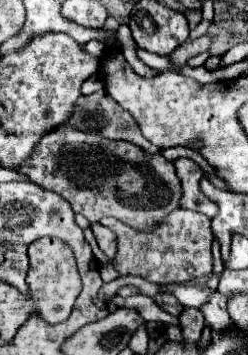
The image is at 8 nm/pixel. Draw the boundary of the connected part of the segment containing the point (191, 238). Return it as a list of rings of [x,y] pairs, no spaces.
[[[176,209],[160,223],[156,233],[138,233],[114,217],[104,217],[98,223],[110,227],[118,237],[118,253],[112,265],[120,275],[140,275],[154,283],[184,283],[212,273],[212,233],[206,215]]]

